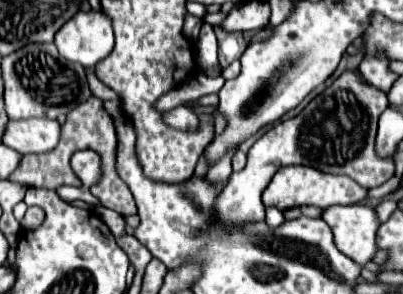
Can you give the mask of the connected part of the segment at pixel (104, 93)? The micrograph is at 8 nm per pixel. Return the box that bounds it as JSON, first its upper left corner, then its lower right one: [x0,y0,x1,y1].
[87,70,119,100]

